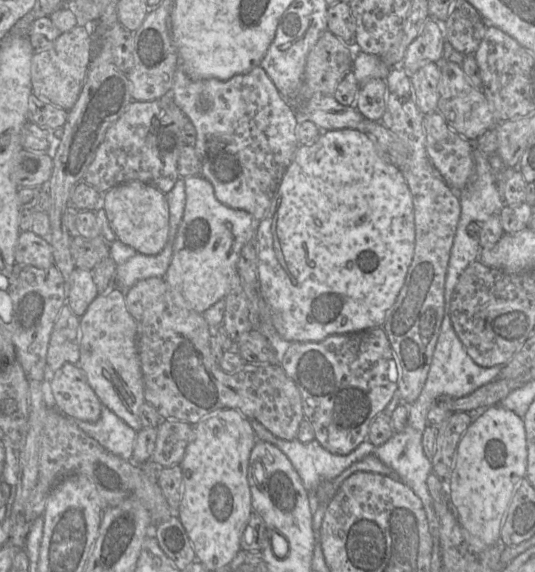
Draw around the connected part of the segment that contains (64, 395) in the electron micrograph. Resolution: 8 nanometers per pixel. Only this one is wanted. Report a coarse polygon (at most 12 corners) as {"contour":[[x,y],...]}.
{"contour":[[64,364],[50,386],[57,410],[87,422],[102,404],[78,365]]}

